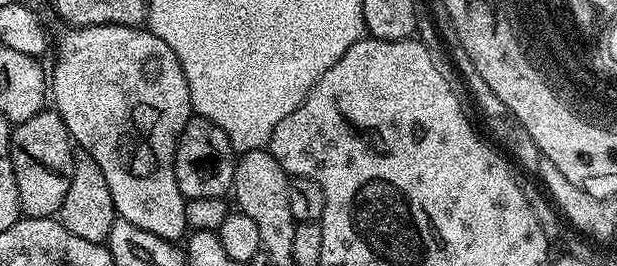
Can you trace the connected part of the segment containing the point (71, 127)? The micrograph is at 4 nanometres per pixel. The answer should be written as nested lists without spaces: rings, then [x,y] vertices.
[[[95,25],[95,26],[85,26],[84,28],[75,27],[64,27],[64,32],[59,36],[59,46],[57,48],[57,56],[55,58],[55,69],[50,69],[49,72],[49,96],[53,101],[54,111],[58,112],[59,117],[65,122],[65,126],[69,130],[72,141],[82,151],[89,154],[89,158],[93,158],[93,162],[97,162],[97,166],[101,166],[101,174],[105,174],[105,182],[109,185],[109,194],[113,194],[113,206],[117,213],[118,219],[129,222],[133,226],[137,226],[141,230],[149,230],[149,234],[157,234],[157,238],[162,240],[170,240],[172,242],[179,242],[188,235],[189,229],[187,223],[185,222],[185,206],[187,205],[187,200],[181,194],[181,190],[177,186],[177,178],[175,177],[175,147],[177,142],[181,138],[181,134],[185,130],[185,126],[190,122],[192,118],[191,110],[191,99],[189,98],[189,86],[187,85],[187,79],[185,78],[185,70],[181,70],[181,62],[177,62],[177,54],[173,54],[173,50],[169,50],[169,46],[165,46],[165,42],[161,42],[161,38],[157,38],[157,34],[153,34],[146,27],[129,27],[125,25]]]

